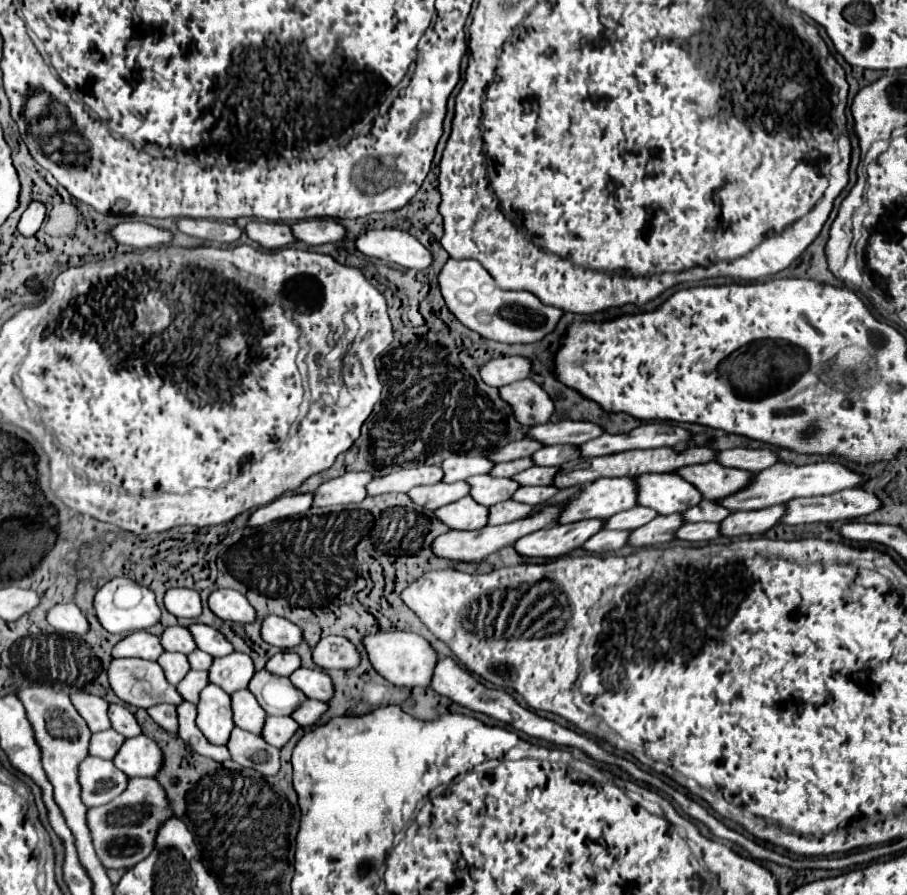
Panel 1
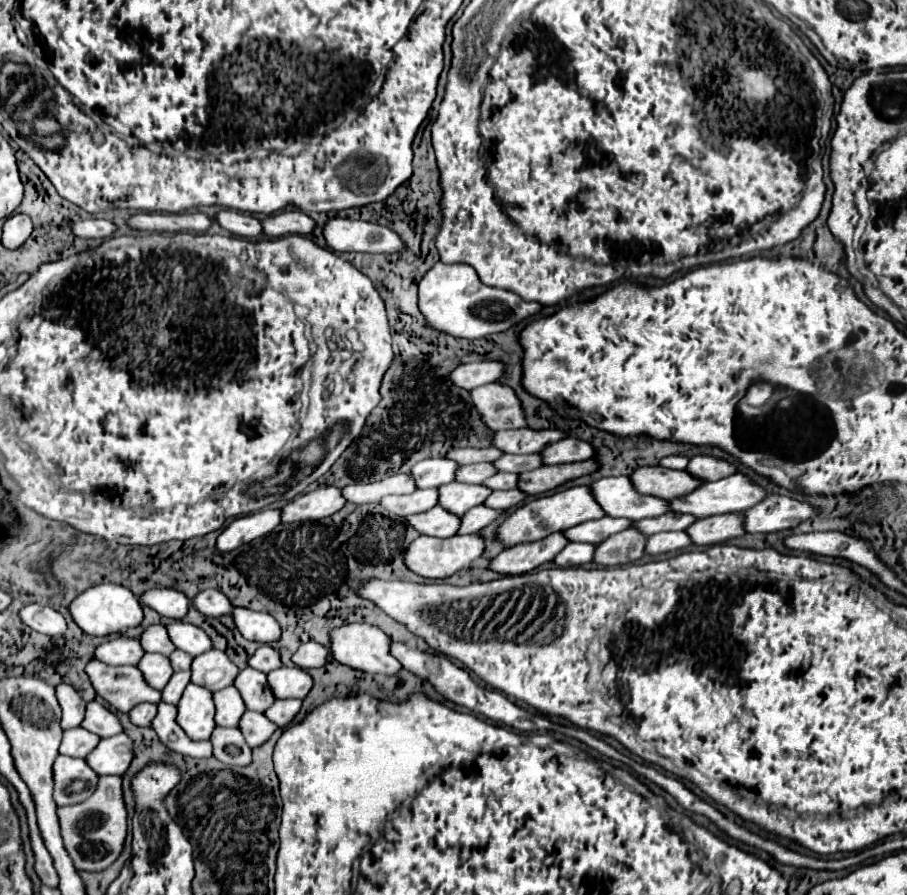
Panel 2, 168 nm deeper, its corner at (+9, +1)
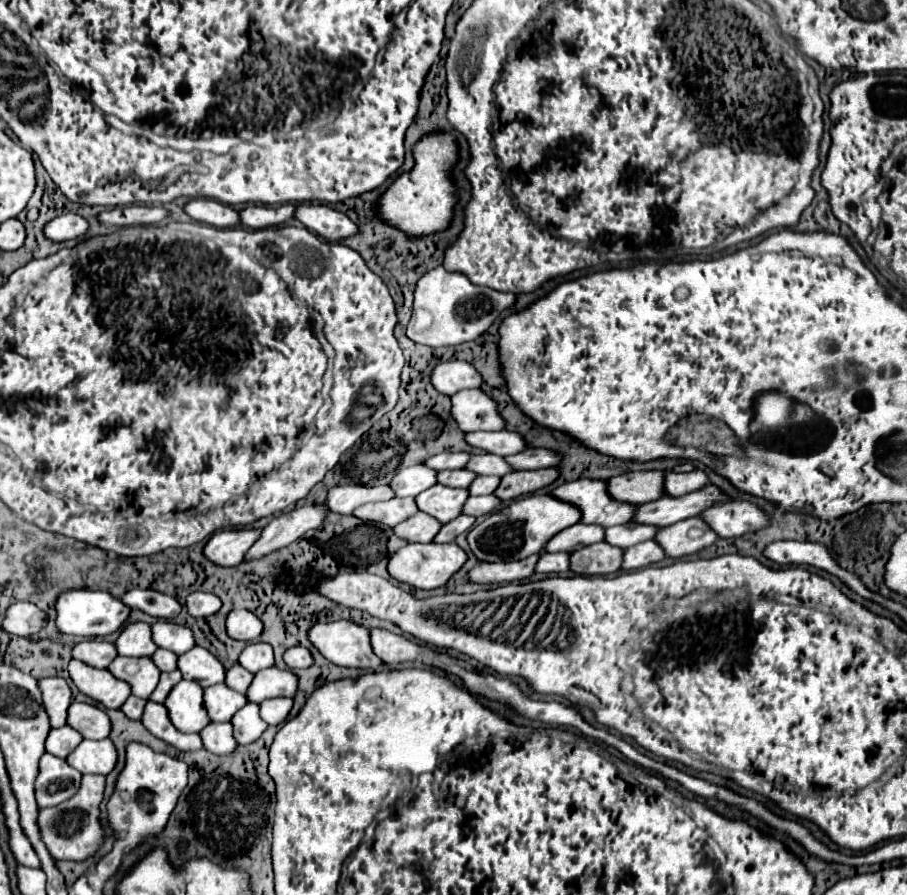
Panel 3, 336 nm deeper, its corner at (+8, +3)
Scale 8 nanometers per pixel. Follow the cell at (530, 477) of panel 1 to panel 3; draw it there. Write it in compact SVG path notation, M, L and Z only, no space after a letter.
M477 476L473 480L473 484L469 486L469 492L473 496L481 496L481 494L493 494L499 486L501 478L495 478L495 476Z

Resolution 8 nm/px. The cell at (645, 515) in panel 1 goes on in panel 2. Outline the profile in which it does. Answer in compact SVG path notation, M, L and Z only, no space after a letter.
M598 518L598 520L590 520L590 522L582 522L574 528L568 528L564 532L564 538L568 542L586 542L586 544L600 544L602 540L606 540L608 536L622 532L624 528L628 528L630 520L618 520L618 518Z

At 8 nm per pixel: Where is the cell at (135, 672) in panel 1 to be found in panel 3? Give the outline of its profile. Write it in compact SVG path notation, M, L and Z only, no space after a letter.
M71 660L69 674L85 696L101 702L105 708L121 708L131 696L131 686L127 686L127 682L119 682L119 678L115 678L107 668L99 670L85 662Z

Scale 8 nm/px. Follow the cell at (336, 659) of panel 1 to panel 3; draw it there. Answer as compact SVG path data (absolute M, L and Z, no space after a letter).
M293 646L293 648L289 648L289 650L285 652L283 660L285 660L285 664L287 664L291 670L309 668L309 666L313 664L311 652L309 652L307 648L303 648L303 646Z

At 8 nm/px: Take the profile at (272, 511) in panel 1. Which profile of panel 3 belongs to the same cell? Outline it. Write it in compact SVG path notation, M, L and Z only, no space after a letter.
M227 528L219 530L205 544L205 556L219 566L237 566L243 562L251 544L259 540L259 528Z

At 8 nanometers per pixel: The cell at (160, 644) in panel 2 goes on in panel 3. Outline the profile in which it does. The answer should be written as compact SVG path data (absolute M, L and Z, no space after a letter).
M133 622L127 624L115 642L121 656L149 656L157 650L151 638L151 624Z

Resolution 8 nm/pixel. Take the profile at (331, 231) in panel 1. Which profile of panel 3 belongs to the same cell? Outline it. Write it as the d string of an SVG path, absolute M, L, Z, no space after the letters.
M283 204L283 206L247 206L241 212L241 224L249 228L275 228L289 220L293 220L295 204Z

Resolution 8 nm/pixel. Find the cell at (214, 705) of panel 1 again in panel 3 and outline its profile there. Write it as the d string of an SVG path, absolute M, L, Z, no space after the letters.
M181 680L165 700L169 718L179 732L199 734L209 722L209 714L203 706L203 688L197 682Z

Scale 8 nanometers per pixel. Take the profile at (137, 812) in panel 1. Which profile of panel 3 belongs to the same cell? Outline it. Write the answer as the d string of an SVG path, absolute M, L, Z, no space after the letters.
M83 776L83 784L79 792L61 802L59 806L53 808L41 808L39 810L39 828L43 834L43 842L47 844L49 852L57 860L87 860L91 858L105 842L105 828L101 824L101 802L103 802L103 792L105 792L105 776Z

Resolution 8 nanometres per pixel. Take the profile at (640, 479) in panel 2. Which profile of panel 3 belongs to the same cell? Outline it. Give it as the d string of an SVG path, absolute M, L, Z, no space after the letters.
M661 470L627 472L627 474L611 478L607 482L609 484L607 488L609 488L609 494L621 502L647 504L655 498L665 496L663 478L665 478L665 472L661 472Z

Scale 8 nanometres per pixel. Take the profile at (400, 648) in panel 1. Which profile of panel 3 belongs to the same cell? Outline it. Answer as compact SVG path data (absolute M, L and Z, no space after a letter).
M349 620L315 624L309 630L309 640L333 664L345 668L373 668L383 666L383 660L371 648L369 630Z

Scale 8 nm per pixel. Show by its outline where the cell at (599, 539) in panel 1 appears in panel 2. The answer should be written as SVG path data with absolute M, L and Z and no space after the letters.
M566 544L566 548L562 552L556 554L556 558L552 560L558 568L566 568L566 566L584 566L594 558L594 544Z

